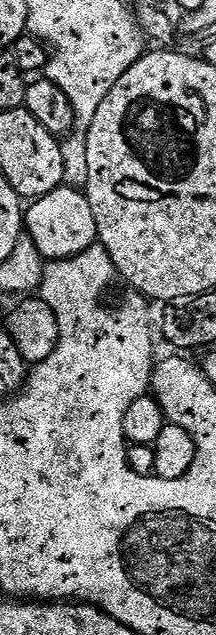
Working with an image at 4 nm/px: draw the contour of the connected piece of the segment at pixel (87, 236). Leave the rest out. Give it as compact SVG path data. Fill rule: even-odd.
M60 186L39 199L30 201L25 208L25 232L35 243L44 261L73 260L82 252L96 247L97 222L93 218L93 206L89 206L86 191Z

